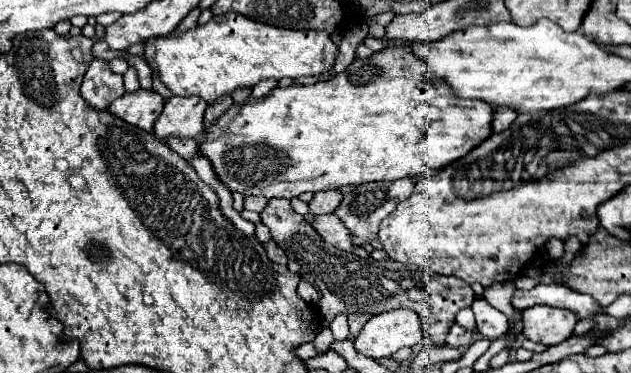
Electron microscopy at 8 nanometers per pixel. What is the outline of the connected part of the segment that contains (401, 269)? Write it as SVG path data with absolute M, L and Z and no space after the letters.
M270 199L268 207L262 211L262 223L270 229L272 239L284 249L288 259L300 263L302 267L300 277L308 279L322 293L318 303L318 309L322 313L322 325L330 325L338 313L368 311L378 315L382 311L392 309L410 309L418 313L424 331L434 341L434 335L444 331L448 333L450 325L454 323L454 315L460 309L470 307L474 301L474 291L462 279L438 275L434 271L404 265L392 259L386 261L374 261L372 257L362 259L356 257L354 253L346 253L324 243L316 229L310 227L308 221L292 209L288 199Z

